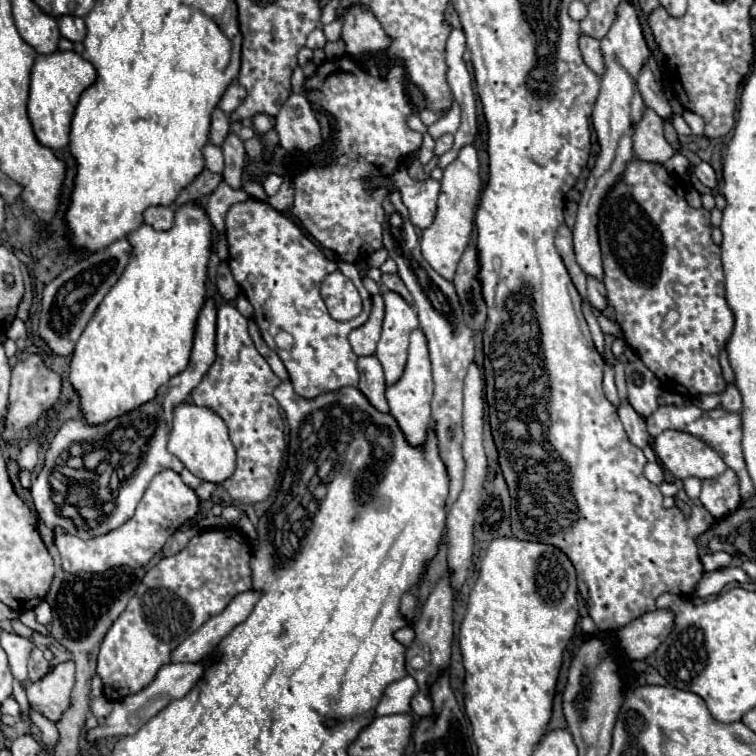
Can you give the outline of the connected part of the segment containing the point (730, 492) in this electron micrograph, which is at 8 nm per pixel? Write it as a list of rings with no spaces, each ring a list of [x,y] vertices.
[[[727,469],[717,479],[704,480],[699,501],[715,519],[733,513],[741,505],[737,475],[731,469]]]

